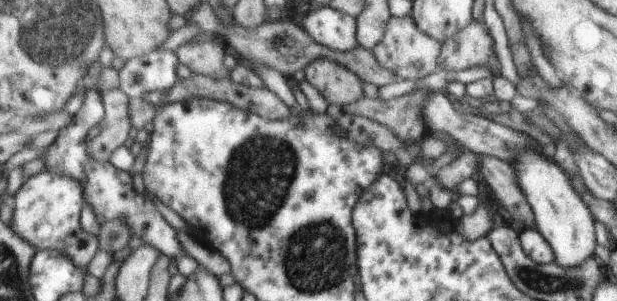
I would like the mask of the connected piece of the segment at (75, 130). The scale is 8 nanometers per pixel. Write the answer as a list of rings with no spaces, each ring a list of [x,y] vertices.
[[[88,89],[84,95],[84,101],[78,112],[74,115],[74,121],[60,131],[55,141],[45,150],[42,155],[46,171],[58,173],[58,175],[68,175],[72,179],[78,179],[84,187],[84,197],[87,203],[94,207],[99,221],[103,224],[105,221],[116,221],[124,219],[132,231],[132,235],[140,237],[144,245],[156,247],[162,254],[176,259],[187,255],[184,247],[180,245],[176,232],[172,225],[162,217],[158,207],[145,194],[136,193],[132,185],[133,174],[128,171],[116,169],[112,161],[98,161],[94,159],[88,151],[88,141],[86,135],[96,124],[102,125],[106,117],[106,108],[104,107],[103,95],[96,89]]]

